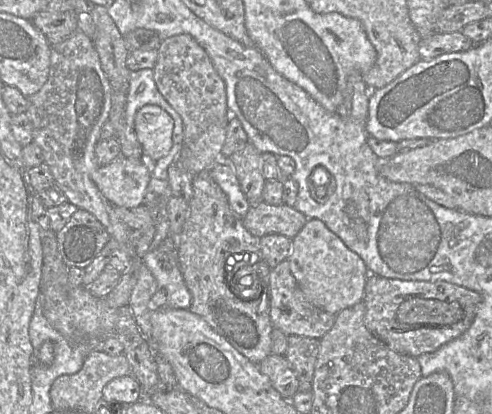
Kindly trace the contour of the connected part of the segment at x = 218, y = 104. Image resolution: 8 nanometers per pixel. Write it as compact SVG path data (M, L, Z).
M178 34L178 35L175 35L175 36L171 36L171 37L169 37L169 38L166 38L165 40L163 40L163 41L160 43L159 48L158 48L158 57L157 57L156 64L155 64L154 68L153 68L153 72L154 72L154 81L155 81L155 83L156 83L156 86L157 86L157 88L158 88L159 92L162 94L162 96L165 98L165 100L173 107L173 109L181 116L182 121L183 121L183 125L184 125L183 146L182 146L182 149L181 149L181 151L180 151L180 153L176 156L176 161L175 161L175 162L177 163L177 161L179 160L179 157L178 157L178 156L180 156L181 152L183 151L183 147L189 147L189 145L194 144L194 143L199 139L199 137L200 137L204 132L206 132L211 126L228 125L228 122L229 122L229 120L230 120L231 114L230 114L230 111L229 111L229 109L228 109L228 107L227 107L227 95L226 95L225 82L223 81L223 79L219 76L219 74L218 74L217 71L215 70L215 68L214 68L214 66L213 66L210 58L209 58L209 56L208 56L207 53L206 53L206 51L197 43L197 41L196 41L192 36L190 36L190 35L188 35L188 34Z

